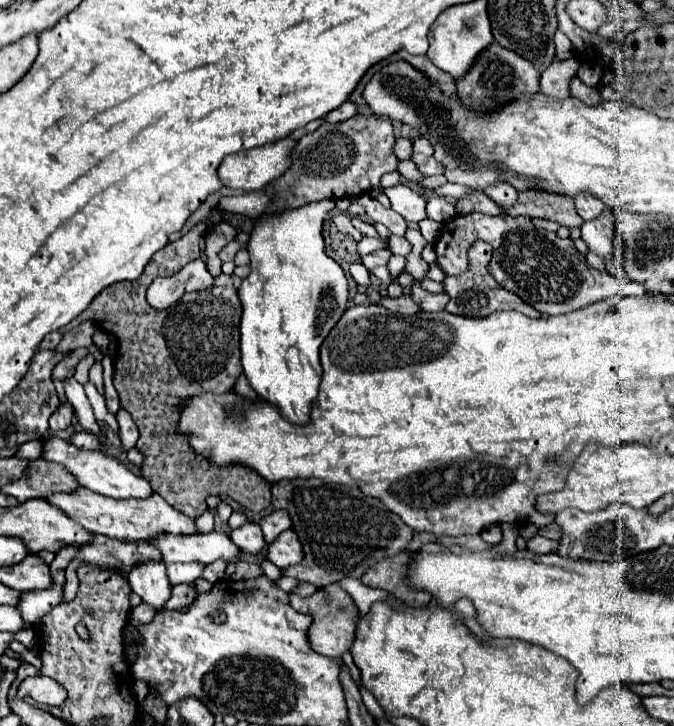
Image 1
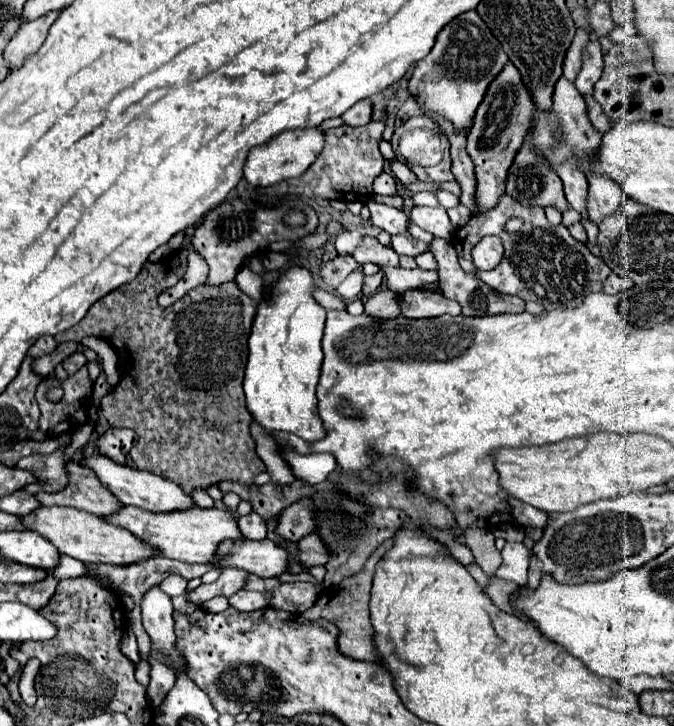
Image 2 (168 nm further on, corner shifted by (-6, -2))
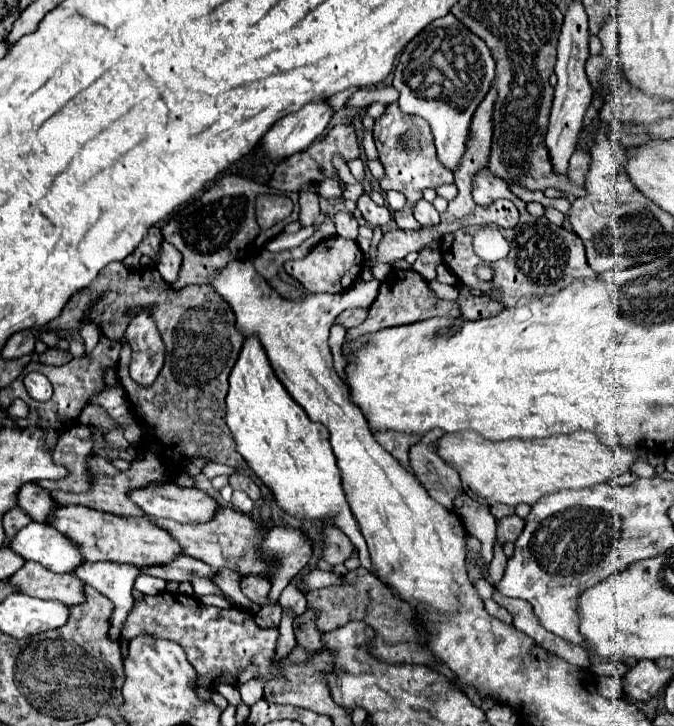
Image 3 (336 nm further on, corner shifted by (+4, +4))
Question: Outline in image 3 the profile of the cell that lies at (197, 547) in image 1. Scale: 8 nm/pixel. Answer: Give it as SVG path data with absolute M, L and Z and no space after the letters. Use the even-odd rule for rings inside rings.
M275 526L267 532L265 550L277 550L277 558L281 558L281 566L277 566L277 578L271 582L273 586L269 592L271 604L276 604L283 588L309 564L313 540L303 530Z

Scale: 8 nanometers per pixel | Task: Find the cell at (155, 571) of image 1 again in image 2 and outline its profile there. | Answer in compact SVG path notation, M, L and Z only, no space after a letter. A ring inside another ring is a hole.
M153 586L141 598L141 614L143 626L153 640L153 648L163 650L171 656L171 668L179 670L185 666L185 660L179 652L175 652L175 634L173 634L173 604L171 598L159 588Z

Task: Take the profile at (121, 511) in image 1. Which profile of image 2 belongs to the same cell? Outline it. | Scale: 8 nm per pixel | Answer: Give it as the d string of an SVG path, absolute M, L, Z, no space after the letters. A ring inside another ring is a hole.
M121 506L117 512L103 516L103 520L107 520L109 524L117 524L125 530L129 530L133 536L137 536L139 540L151 544L159 556L165 558L177 558L183 562L199 562L199 564L209 564L217 560L217 544L223 540L235 540L241 538L241 532L237 528L237 520L233 518L233 514L229 510L219 510L219 508L211 508L211 510L203 510L203 508L189 508L189 510L175 510L175 512L163 512L163 514L155 514L155 512L147 512L135 506Z

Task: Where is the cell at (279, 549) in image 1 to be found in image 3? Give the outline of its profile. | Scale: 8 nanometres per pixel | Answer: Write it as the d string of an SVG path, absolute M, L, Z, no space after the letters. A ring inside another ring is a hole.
M331 526L325 528L325 550L323 550L325 562L329 562L331 566L343 564L345 560L351 558L353 550L355 550L355 546L341 530L335 530Z

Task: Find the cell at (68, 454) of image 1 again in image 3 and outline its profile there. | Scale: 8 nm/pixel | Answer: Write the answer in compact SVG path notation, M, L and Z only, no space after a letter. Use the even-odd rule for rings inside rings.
M173 482L153 484L141 490L131 490L129 500L137 502L151 518L169 518L179 524L209 522L221 504L199 488L179 488Z

